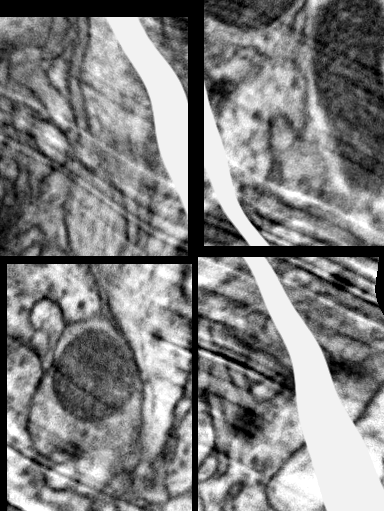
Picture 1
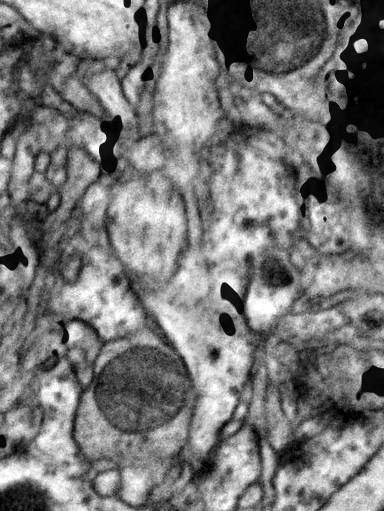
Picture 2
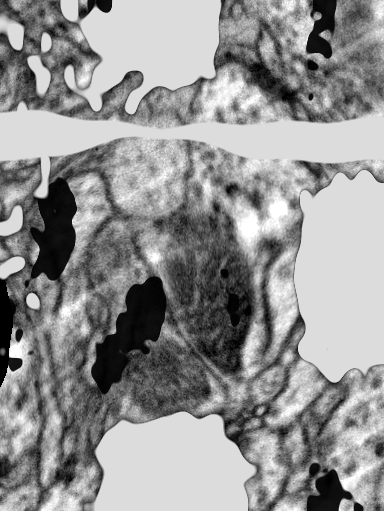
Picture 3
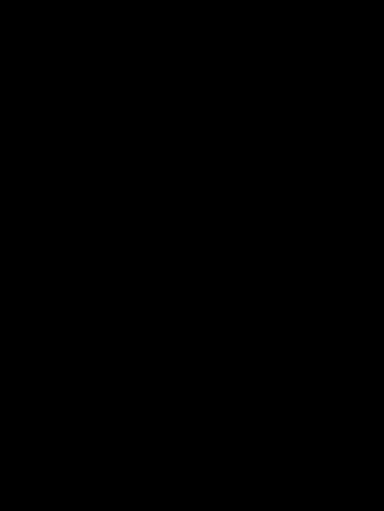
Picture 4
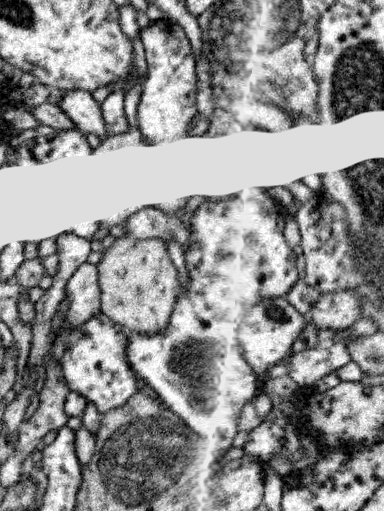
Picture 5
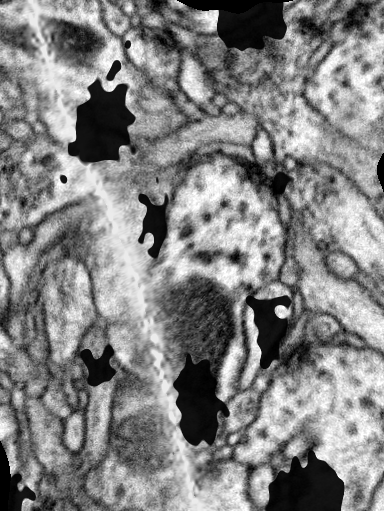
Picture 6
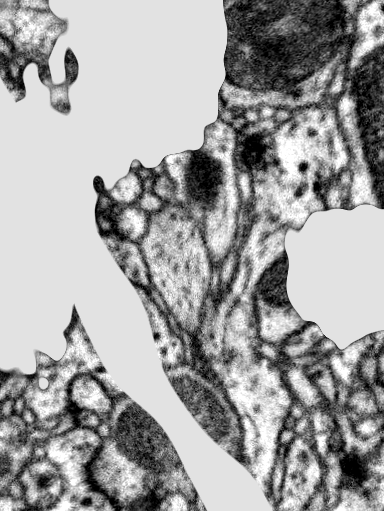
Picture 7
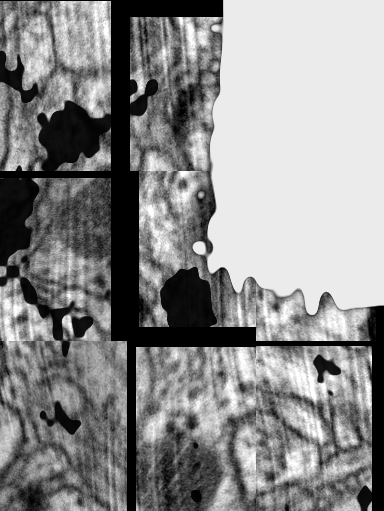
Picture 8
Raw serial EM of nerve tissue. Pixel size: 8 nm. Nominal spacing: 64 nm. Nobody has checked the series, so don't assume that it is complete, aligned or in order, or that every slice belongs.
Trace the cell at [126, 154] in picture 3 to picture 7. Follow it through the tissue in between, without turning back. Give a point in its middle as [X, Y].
[180, 270]

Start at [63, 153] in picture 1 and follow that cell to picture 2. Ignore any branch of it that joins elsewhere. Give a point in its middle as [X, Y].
[64, 128]

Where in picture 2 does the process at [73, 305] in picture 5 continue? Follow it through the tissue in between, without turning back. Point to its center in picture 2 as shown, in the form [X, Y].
[95, 204]

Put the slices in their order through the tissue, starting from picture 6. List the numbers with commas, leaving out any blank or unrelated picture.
6, 3, 8, 5, 2, 1, 7

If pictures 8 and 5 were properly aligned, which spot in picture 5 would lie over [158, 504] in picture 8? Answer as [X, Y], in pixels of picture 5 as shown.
[186, 385]

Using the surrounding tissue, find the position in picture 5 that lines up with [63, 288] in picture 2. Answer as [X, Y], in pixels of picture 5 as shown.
[60, 362]

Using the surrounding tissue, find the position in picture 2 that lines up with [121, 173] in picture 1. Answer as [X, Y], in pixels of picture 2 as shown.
[181, 177]

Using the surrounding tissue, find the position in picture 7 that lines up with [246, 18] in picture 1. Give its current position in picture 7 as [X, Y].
[264, 80]

